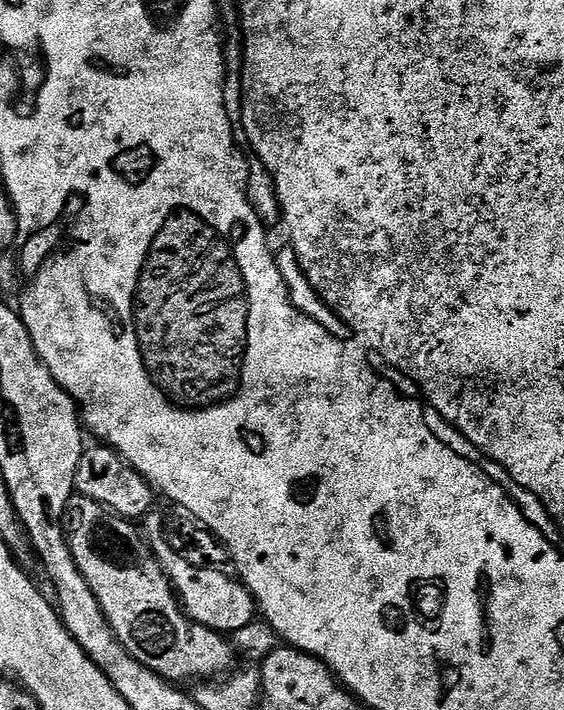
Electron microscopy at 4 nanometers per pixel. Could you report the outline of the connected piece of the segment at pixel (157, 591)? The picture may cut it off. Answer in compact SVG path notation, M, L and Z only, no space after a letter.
M79 494L73 495L66 516L66 535L70 550L74 554L74 562L82 572L82 578L86 578L86 582L90 584L90 590L94 590L94 598L98 598L98 606L106 614L114 634L135 660L142 662L151 672L157 672L163 680L169 682L212 682L233 671L233 645L221 633L189 620L180 607L172 584L157 562L149 541L140 537L140 532L136 529L139 527L133 521L124 520L109 508L104 508Z

